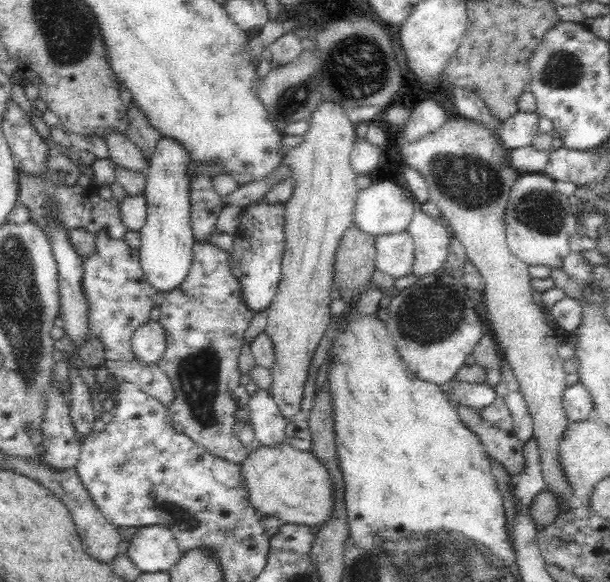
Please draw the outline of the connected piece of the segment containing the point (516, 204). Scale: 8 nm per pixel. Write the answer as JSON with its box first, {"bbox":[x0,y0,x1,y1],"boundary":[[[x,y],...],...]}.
{"bbox":[504,173,580,270],"boundary":[[[544,173],[519,174],[510,194],[504,219],[506,241],[511,253],[530,267],[545,266],[552,270],[562,268],[563,260],[571,253],[569,237],[578,229],[580,223],[575,213],[574,200],[557,192],[555,181]]]}

